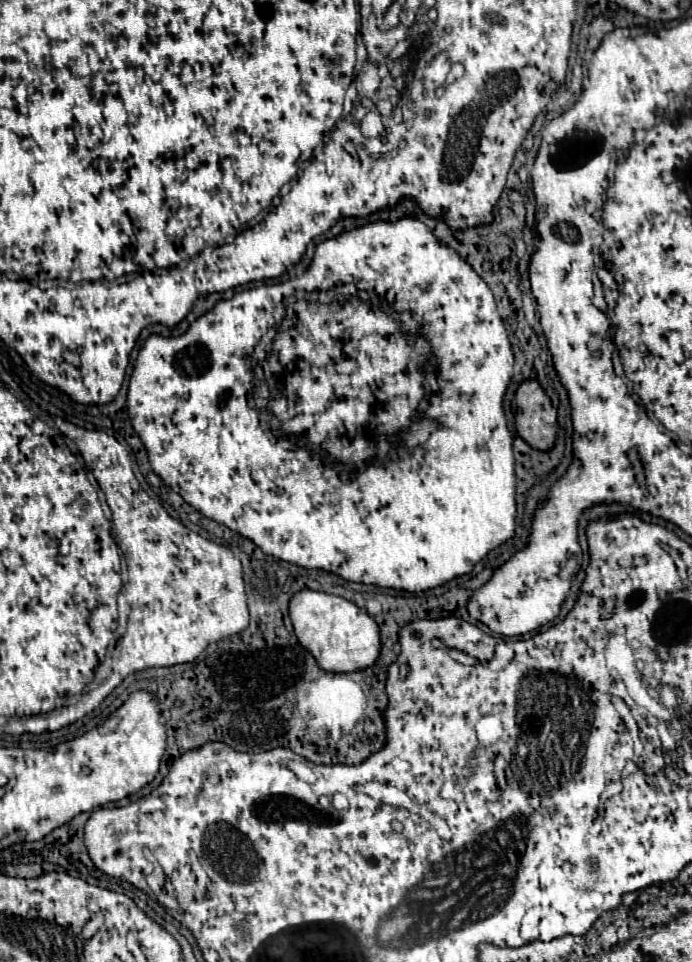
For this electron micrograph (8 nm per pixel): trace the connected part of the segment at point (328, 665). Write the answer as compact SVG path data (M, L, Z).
M302 589L290 599L290 619L298 641L314 655L324 671L350 673L366 669L378 657L380 633L376 621L344 597Z

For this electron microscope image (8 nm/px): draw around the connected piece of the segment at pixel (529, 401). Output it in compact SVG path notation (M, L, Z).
M526 379L514 395L516 401L516 431L534 449L548 451L556 441L556 409L538 381Z

